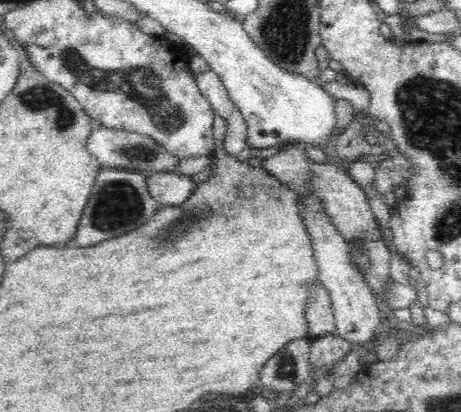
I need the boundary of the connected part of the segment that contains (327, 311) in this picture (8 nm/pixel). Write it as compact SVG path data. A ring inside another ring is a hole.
M315 281L315 291L313 291L313 301L307 307L307 321L309 321L309 336L314 339L325 337L336 333L336 323L334 322L334 309L328 290ZM321 285L321 287L319 287Z

